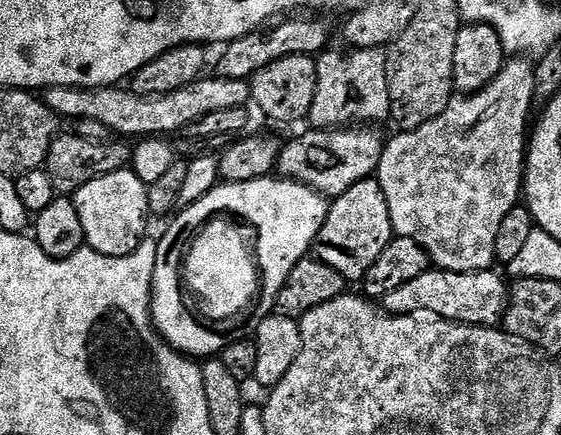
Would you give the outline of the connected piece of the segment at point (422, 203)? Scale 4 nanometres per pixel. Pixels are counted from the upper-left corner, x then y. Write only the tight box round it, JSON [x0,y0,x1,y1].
[375,57,537,271]

